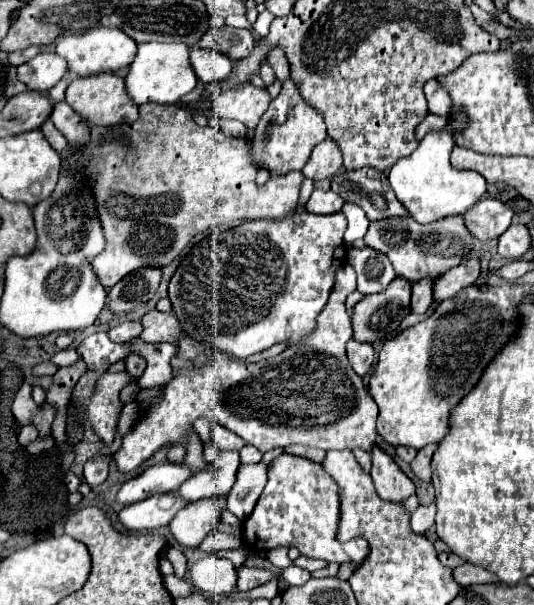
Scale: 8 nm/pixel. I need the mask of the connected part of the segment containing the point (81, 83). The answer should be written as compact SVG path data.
M104 72L94 74L88 78L74 78L66 90L66 102L74 108L74 112L88 124L96 126L112 126L112 124L126 124L138 118L138 104L132 102L124 88L124 78Z

